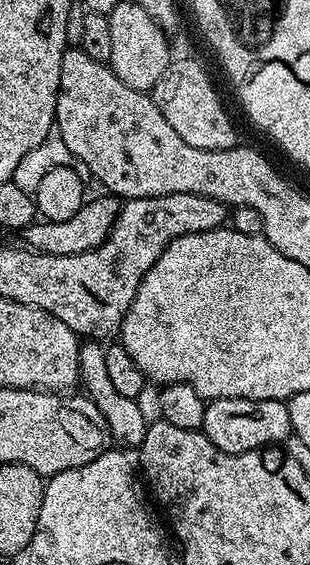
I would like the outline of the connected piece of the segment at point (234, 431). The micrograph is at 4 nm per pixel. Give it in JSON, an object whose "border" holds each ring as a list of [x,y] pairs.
{"border":[[[247,398],[208,401],[203,414],[203,426],[200,429],[208,440],[215,442],[215,446],[219,446],[219,450],[227,454],[243,454],[256,448],[284,445],[292,430],[291,414],[286,401]]]}

